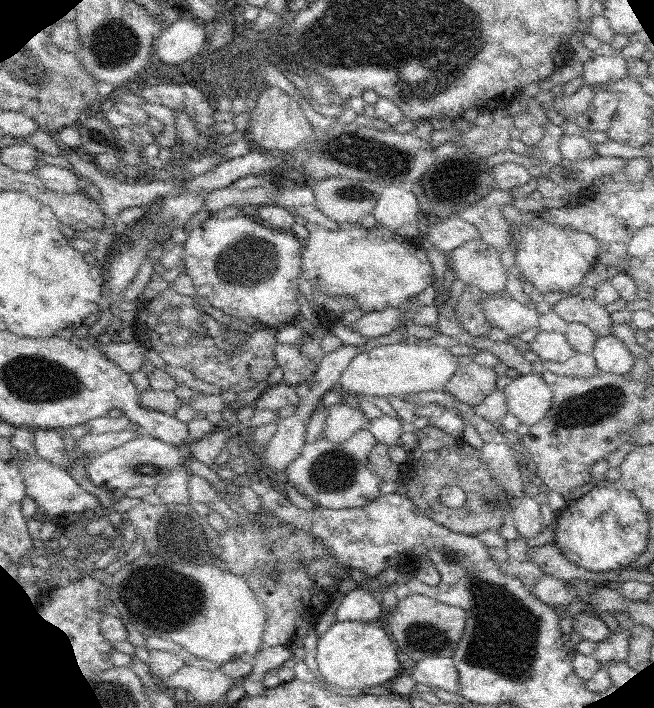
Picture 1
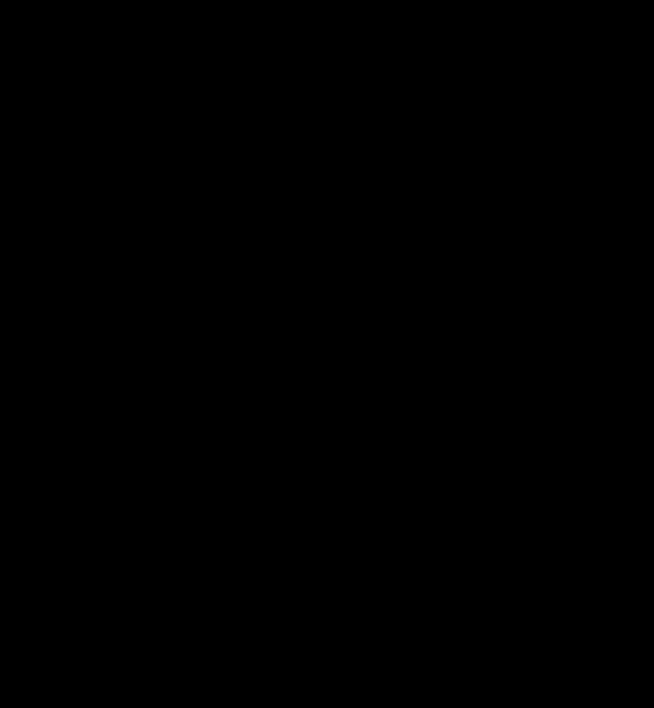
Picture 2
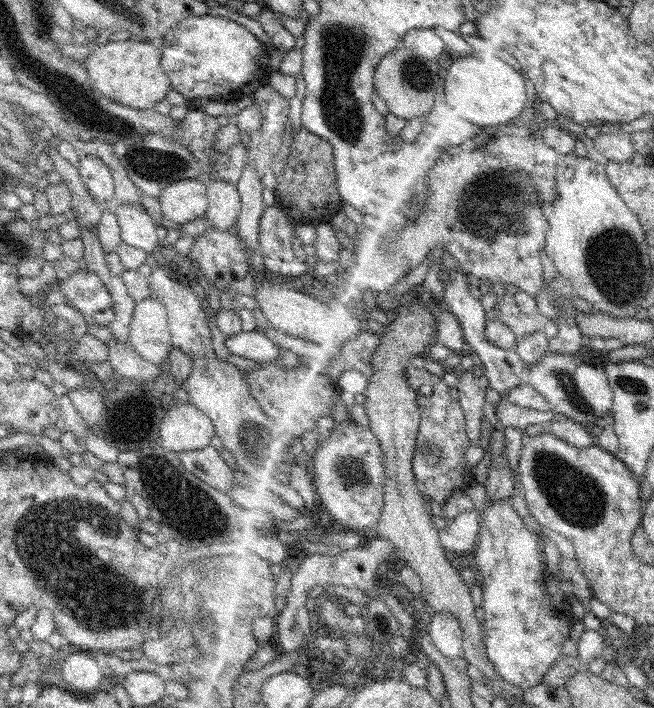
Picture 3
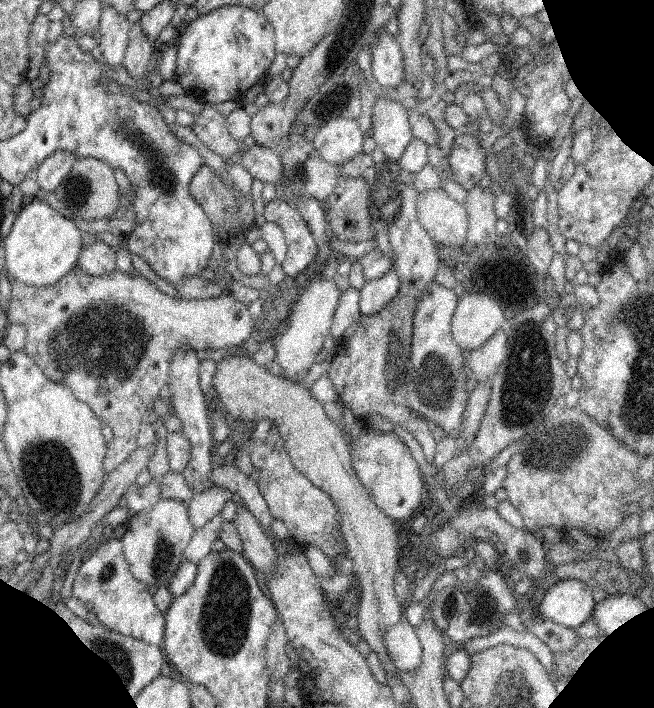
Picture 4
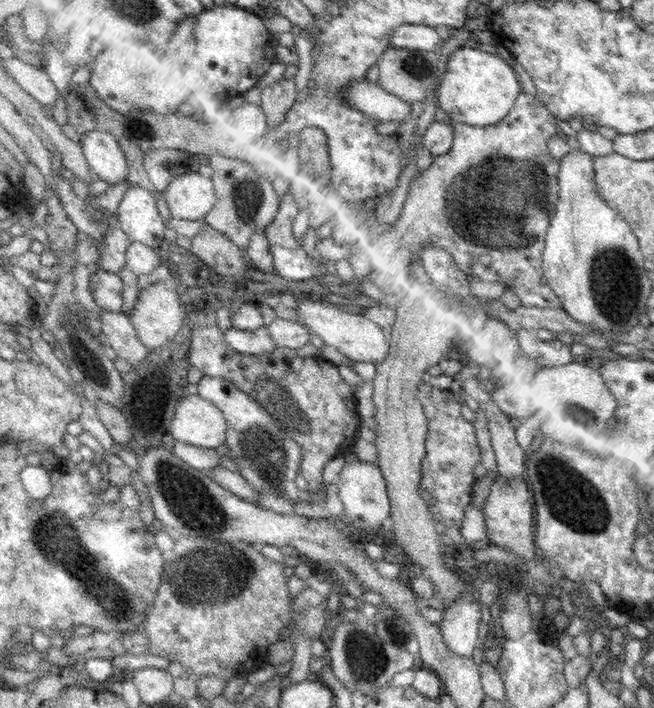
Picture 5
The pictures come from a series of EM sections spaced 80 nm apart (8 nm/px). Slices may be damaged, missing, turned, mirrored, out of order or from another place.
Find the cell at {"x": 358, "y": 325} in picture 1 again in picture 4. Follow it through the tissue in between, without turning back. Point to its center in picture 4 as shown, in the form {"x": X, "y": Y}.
{"x": 373, "y": 296}

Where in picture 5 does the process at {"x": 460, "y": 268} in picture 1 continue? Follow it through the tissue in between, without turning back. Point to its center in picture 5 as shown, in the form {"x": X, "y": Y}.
{"x": 159, "y": 314}

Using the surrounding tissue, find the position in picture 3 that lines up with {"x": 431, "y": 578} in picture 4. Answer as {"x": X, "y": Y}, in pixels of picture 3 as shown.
{"x": 386, "y": 591}

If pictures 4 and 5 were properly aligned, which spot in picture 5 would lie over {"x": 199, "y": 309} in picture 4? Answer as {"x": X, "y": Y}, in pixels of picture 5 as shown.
{"x": 392, "y": 237}

